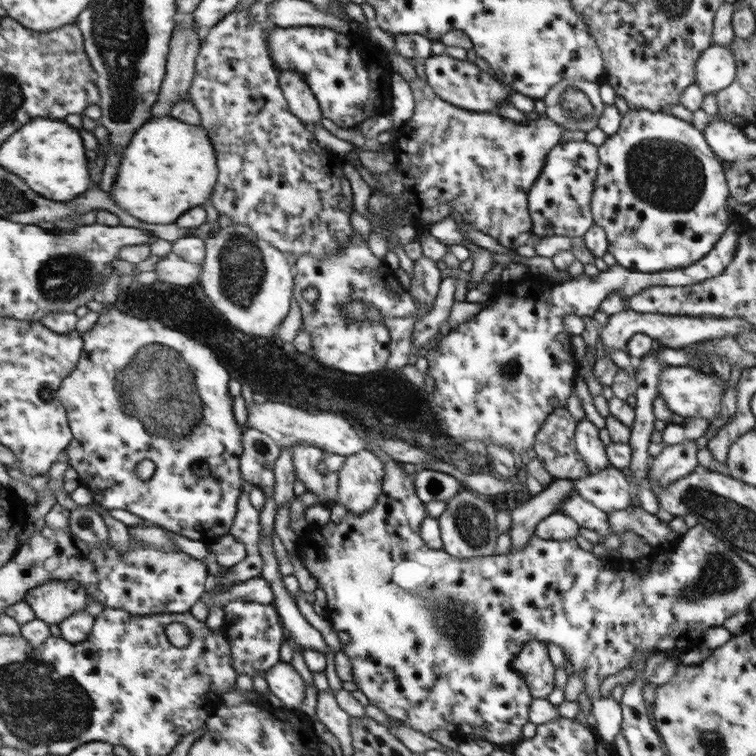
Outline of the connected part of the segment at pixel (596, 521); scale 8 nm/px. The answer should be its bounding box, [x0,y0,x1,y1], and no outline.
[558,493,614,541]

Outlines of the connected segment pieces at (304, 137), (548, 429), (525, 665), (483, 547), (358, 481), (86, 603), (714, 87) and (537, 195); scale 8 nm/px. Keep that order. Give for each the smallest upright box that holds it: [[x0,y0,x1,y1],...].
[[190,7,354,258],[533,408,589,480],[518,640,554,699],[437,488,498,558],[338,448,386,515],[26,577,106,625],[696,45,736,94],[530,140,600,239]]

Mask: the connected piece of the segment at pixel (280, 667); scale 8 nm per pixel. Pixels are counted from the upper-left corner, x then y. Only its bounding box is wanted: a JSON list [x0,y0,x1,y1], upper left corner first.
[267,661,306,710]

